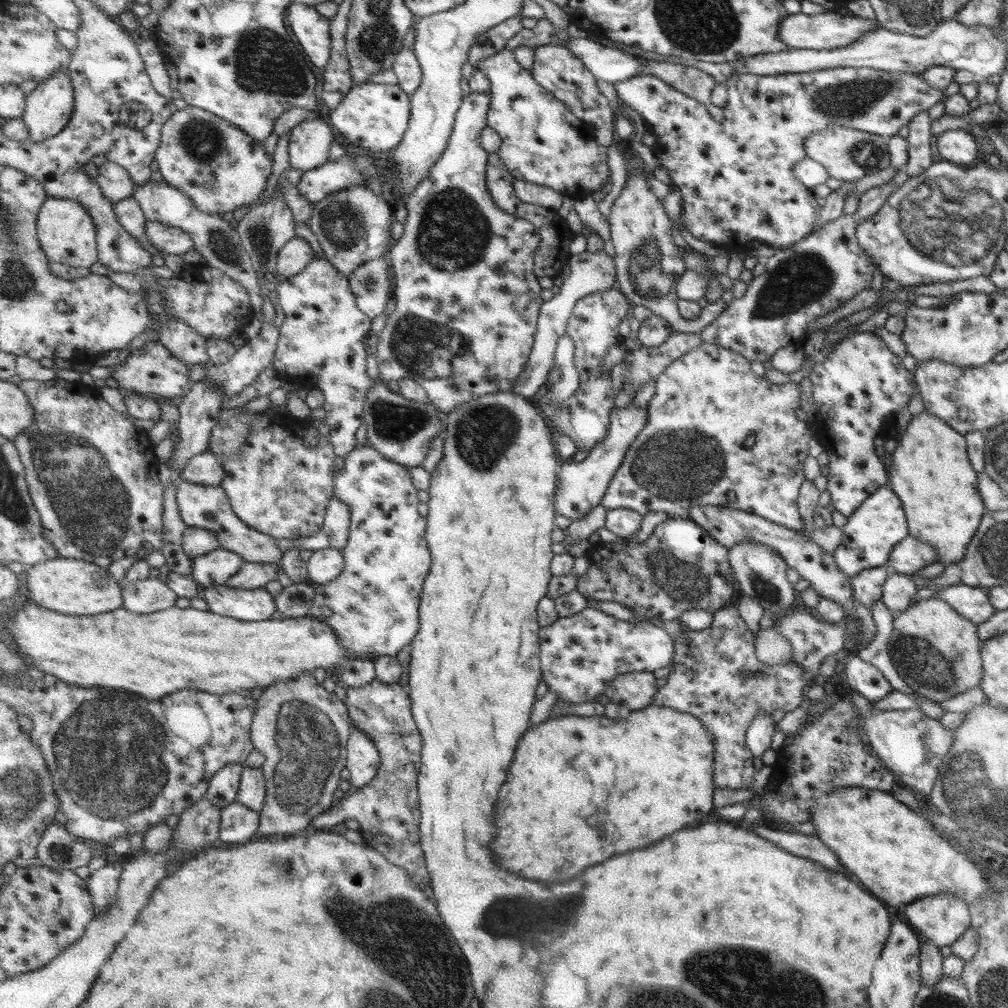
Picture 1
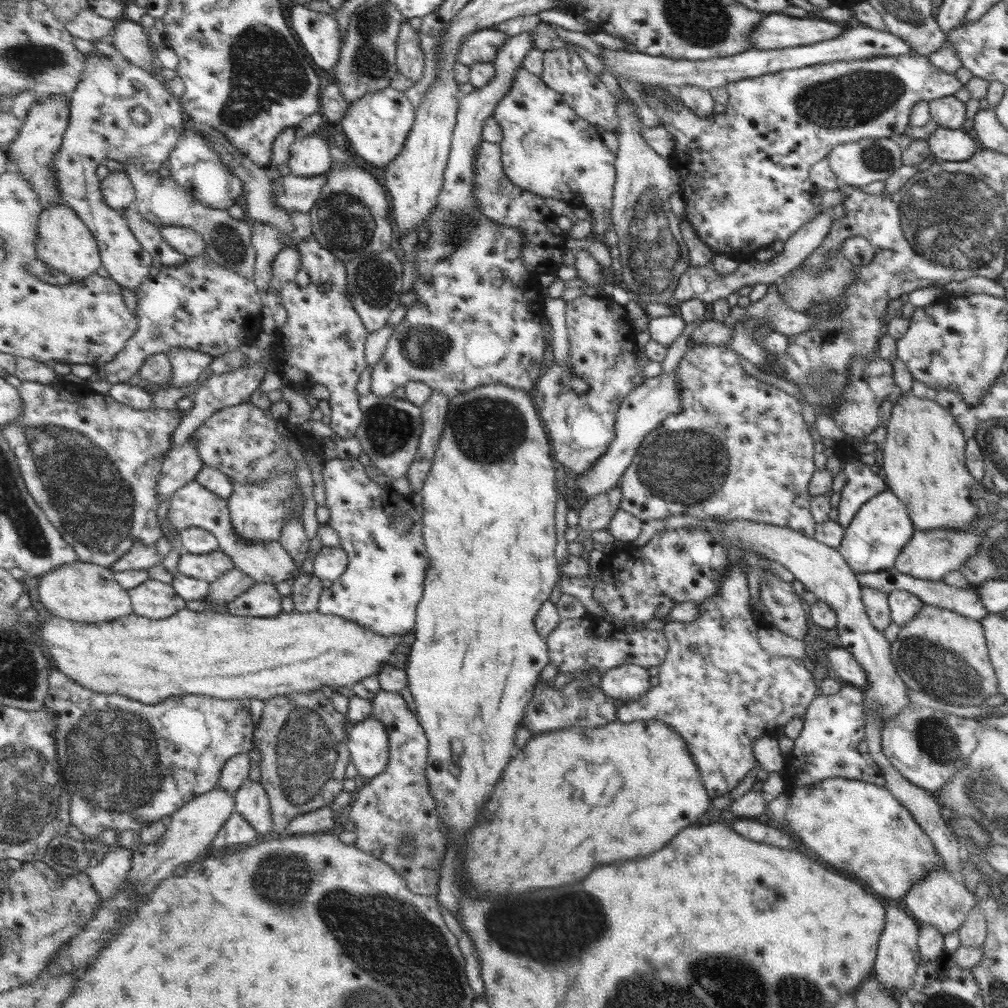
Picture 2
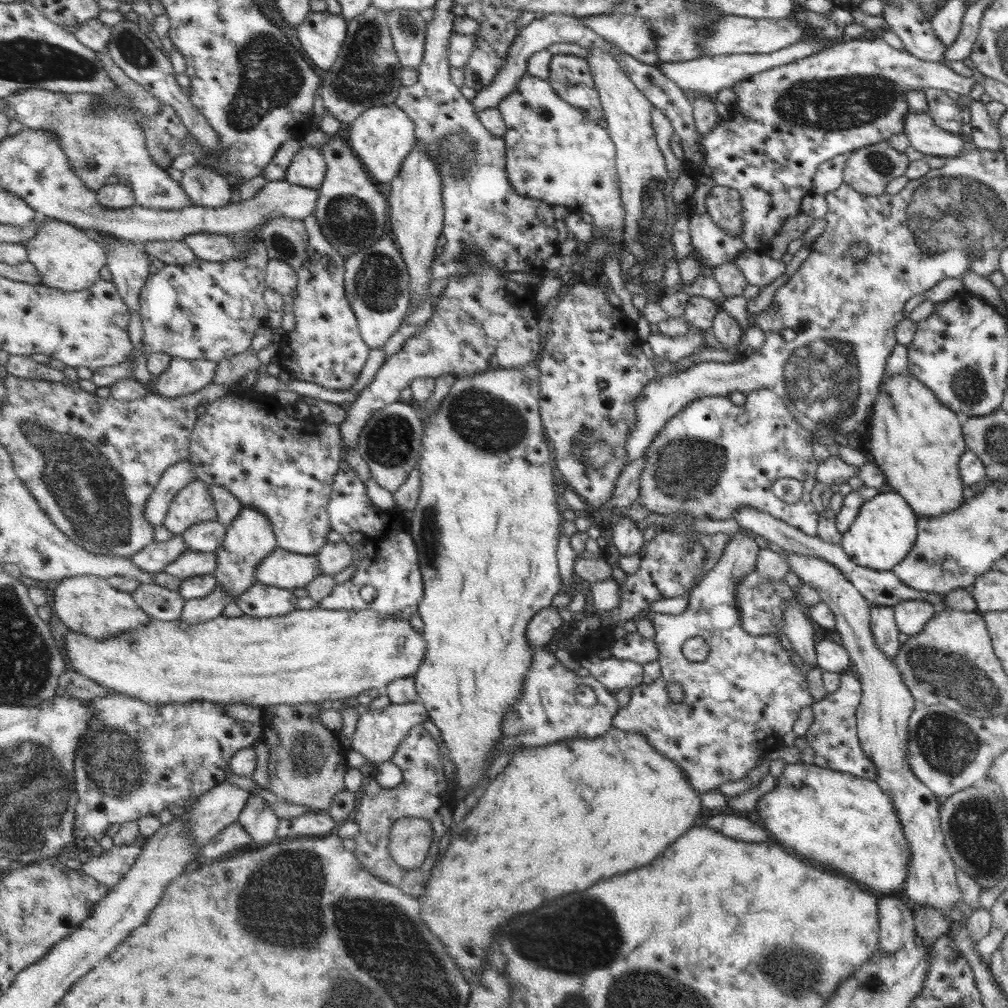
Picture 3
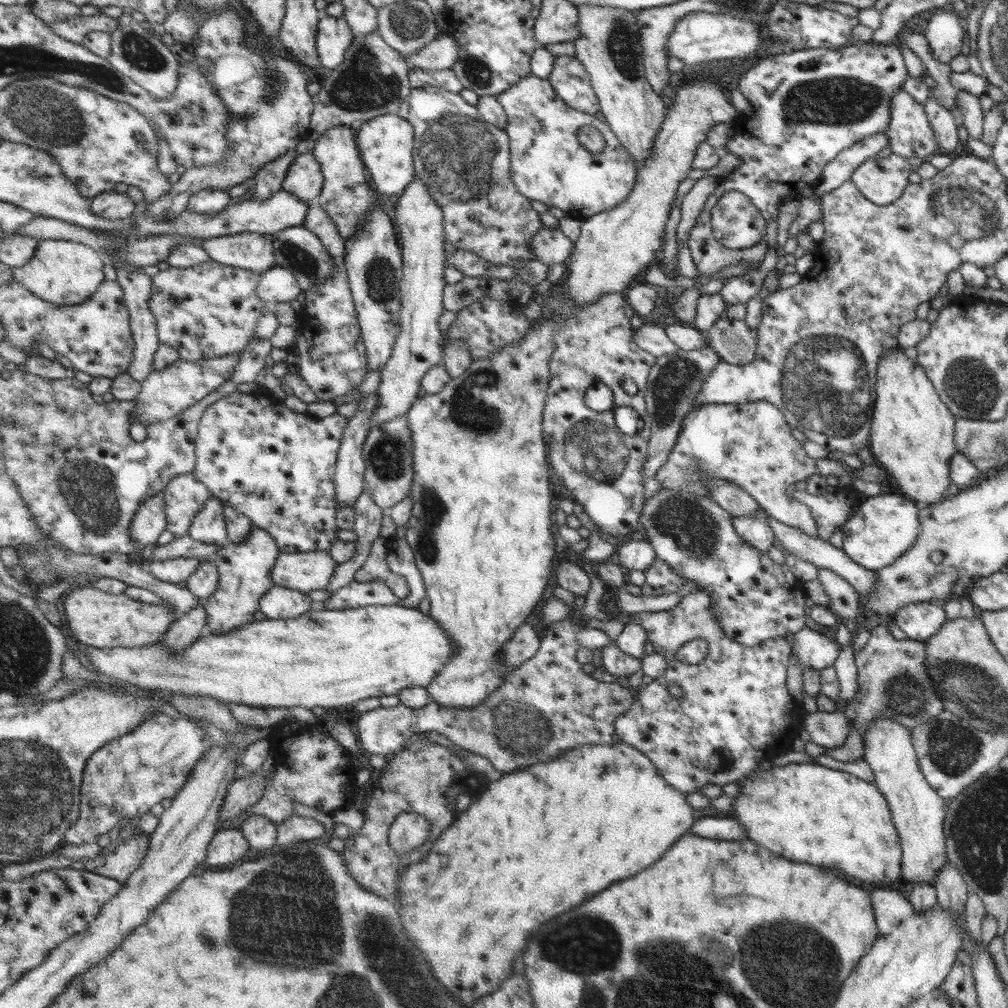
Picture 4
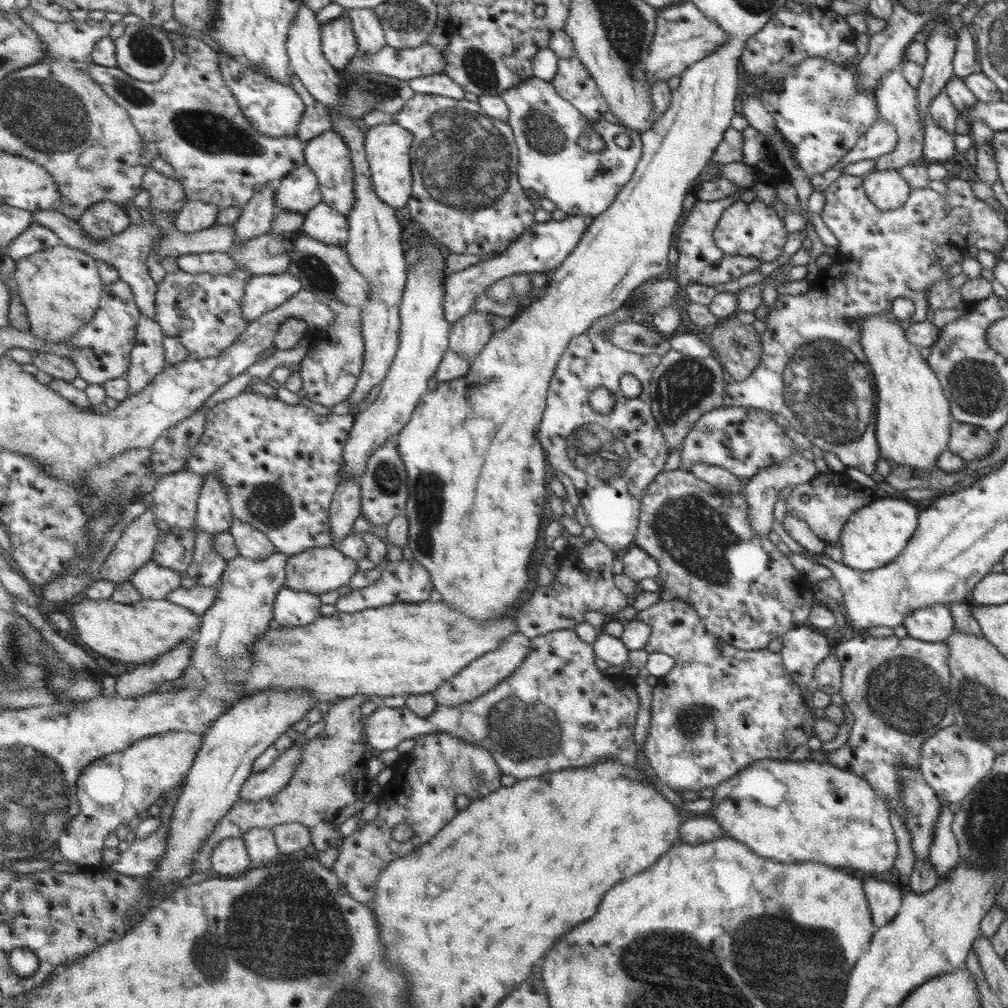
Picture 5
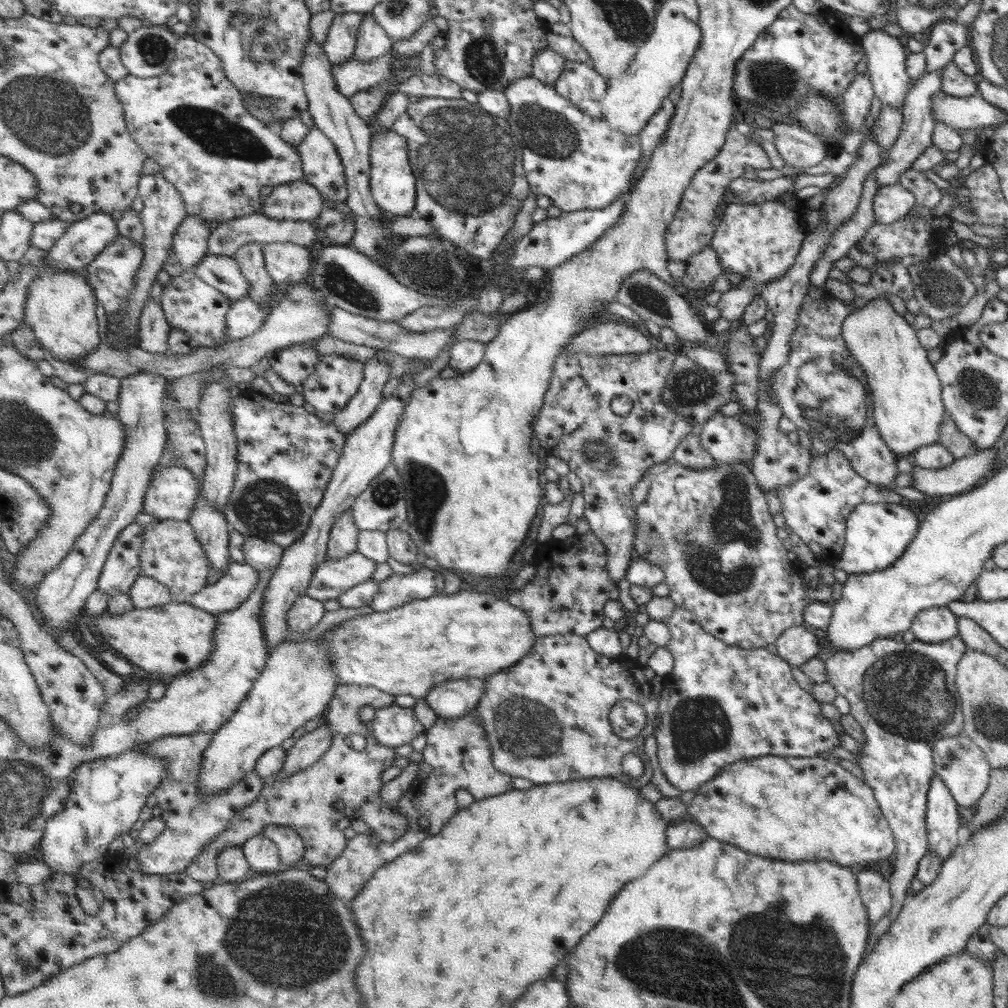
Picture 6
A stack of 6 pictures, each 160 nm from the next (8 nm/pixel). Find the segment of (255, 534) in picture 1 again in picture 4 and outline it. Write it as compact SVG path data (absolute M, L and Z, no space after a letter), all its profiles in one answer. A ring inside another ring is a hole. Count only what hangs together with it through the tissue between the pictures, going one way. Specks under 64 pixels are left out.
M192 473L171 480L164 494L167 502L166 530L176 537L189 535L194 519L214 497L203 481ZM328 552L282 553L274 566L274 583L306 594L311 590L324 590L329 586L339 566L338 562Z

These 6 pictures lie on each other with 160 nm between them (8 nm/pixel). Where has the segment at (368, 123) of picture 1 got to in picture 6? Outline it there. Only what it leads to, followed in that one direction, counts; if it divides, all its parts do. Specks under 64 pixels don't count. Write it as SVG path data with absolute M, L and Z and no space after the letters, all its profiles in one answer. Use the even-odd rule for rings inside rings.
M392 129L387 132L374 133L370 154L372 162L370 185L375 202L388 215L409 216L416 210L418 180L411 166L409 149L407 138Z

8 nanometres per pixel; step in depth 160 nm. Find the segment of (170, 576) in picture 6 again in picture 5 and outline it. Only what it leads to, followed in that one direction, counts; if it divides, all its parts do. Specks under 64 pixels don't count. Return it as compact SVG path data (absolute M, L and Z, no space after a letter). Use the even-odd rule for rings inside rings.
M170 527L169 532L159 536L152 560L187 575L194 561L196 533L195 530Z

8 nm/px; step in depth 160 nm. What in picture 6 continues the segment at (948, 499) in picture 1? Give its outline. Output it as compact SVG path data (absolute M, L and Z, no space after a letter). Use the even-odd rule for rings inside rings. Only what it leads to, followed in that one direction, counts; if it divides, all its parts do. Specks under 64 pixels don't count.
M873 299L853 312L841 323L845 348L865 372L865 384L873 404L872 419L881 440L898 457L908 457L916 448L927 446L939 438L939 423L944 412L940 382L927 361L926 350L917 342L909 324L890 300Z

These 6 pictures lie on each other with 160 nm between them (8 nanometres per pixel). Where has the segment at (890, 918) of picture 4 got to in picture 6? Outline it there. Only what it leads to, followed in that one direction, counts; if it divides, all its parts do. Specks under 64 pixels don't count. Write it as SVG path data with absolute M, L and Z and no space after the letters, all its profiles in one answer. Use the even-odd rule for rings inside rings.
M857 872L854 874L857 890L871 923L881 920L891 908L888 882L877 872Z

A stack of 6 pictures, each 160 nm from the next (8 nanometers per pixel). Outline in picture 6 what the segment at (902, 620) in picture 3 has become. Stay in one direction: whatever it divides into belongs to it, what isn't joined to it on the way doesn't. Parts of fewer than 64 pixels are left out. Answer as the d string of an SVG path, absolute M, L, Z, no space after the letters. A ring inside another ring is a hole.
M946 606L920 611L910 625L914 638L923 642L939 642L957 635L956 617Z

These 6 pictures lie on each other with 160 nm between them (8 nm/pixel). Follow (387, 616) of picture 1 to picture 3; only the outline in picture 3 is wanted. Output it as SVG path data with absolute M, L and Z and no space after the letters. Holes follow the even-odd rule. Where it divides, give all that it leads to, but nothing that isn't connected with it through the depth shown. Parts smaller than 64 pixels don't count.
M342 459L335 476L328 513L332 530L344 536L343 542L347 542L355 550L354 555L358 556L359 564L352 577L339 583L319 606L331 611L375 610L381 616L409 620L410 616L419 611L425 591L418 546L410 533L412 520L401 516L397 508L389 512L375 507L367 496L365 482L345 459ZM369 585L377 590L377 596L370 603L365 602L361 596L361 588Z

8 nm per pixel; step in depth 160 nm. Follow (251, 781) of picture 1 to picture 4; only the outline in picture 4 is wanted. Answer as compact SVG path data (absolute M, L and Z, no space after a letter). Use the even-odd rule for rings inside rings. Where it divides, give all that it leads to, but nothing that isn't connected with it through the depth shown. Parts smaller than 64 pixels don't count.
M250 815L242 824L241 830L250 841L251 854L259 850L267 850L278 844L278 825L269 818Z

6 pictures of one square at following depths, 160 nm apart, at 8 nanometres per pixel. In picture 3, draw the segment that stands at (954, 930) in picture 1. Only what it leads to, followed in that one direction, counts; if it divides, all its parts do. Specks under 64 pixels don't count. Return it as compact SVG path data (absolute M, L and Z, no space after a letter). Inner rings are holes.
M785 551L781 558L786 561L789 571L794 572L803 585L813 588L820 601L829 607L841 646L855 665L854 676L860 682L860 701L855 713L856 737L863 755L875 766L875 784L891 799L909 849L903 892L911 906L935 908L943 916L948 916L948 912L960 902L961 891L954 875L955 866L940 831L940 799L913 776L905 762L908 718L916 702L903 684L895 664L875 646L869 627L870 604L839 569L815 557Z

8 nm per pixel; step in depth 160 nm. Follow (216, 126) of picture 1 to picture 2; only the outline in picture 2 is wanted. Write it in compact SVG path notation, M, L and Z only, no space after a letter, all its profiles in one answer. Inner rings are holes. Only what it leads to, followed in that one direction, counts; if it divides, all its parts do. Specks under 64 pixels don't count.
M188 117L187 120L183 135L177 147L171 152L168 162L171 178L182 184L189 192L194 193L208 207L227 209L233 204L243 202L243 196L246 194L246 189L243 188L244 182L231 172L229 165L225 164L218 152L211 147L209 135L203 133L199 127L195 127Z

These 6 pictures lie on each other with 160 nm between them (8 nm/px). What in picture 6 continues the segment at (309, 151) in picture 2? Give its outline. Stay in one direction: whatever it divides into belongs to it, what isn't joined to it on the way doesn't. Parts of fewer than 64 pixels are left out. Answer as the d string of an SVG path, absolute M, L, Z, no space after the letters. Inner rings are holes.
M296 180L274 187L263 201L264 214L271 218L312 221L325 207L322 192L306 180Z

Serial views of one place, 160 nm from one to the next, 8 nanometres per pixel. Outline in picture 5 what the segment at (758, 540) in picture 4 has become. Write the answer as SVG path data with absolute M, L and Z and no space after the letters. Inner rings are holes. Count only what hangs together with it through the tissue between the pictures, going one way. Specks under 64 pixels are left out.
M795 452L782 460L782 463L760 468L753 479L743 481L743 499L749 506L749 522L754 532L764 536L763 538L767 537L774 520L772 511L778 492L791 484L809 482L816 476L816 473L813 463L805 459L800 453Z

